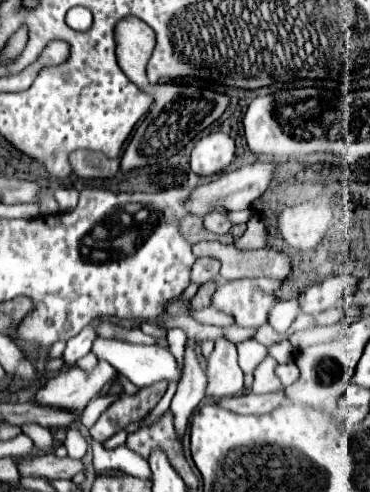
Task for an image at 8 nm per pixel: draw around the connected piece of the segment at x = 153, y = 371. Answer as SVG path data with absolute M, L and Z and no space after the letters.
M101 339L95 341L93 345L93 353L97 355L97 359L105 359L109 361L123 377L127 377L133 385L137 387L149 387L155 385L159 381L167 381L167 383L177 383L181 379L181 367L177 363L177 359L171 355L169 349L159 347L159 345L131 345L127 341L115 341L115 339Z

